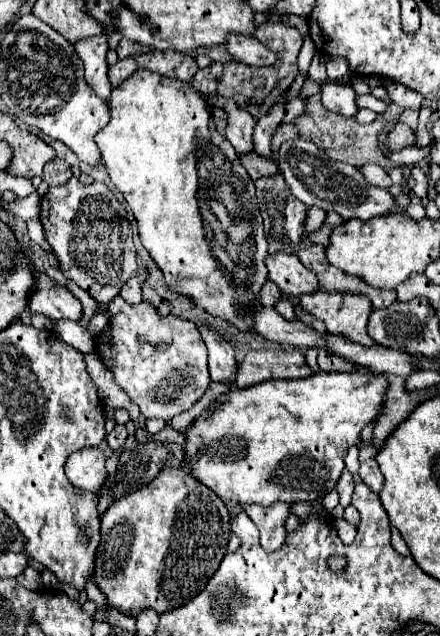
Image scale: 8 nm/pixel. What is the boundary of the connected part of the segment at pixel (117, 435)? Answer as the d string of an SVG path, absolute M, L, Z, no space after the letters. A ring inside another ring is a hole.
M116 425L116 427L108 433L106 443L108 443L108 447L110 447L110 449L118 449L118 447L122 447L122 445L124 445L126 437L128 437L126 427L124 427L124 425Z

